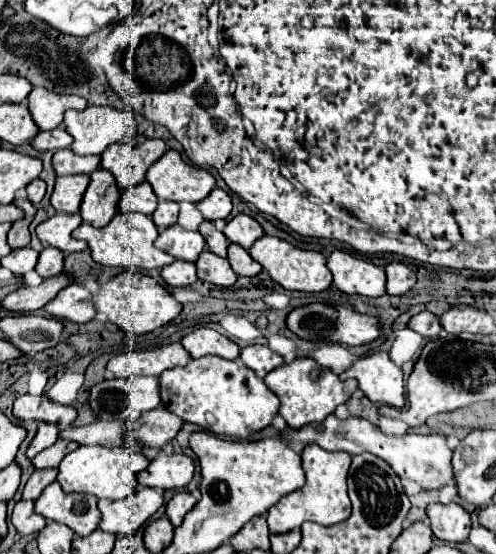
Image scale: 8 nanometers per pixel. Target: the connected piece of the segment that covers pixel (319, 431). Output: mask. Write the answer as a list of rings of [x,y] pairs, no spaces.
[[[331,413],[325,421],[319,425],[305,425],[301,429],[285,427],[281,433],[281,439],[285,443],[299,443],[299,445],[321,445],[325,451],[347,451],[349,455],[359,453],[373,453],[387,461],[391,469],[407,481],[419,483],[423,489],[439,489],[445,483],[453,485],[453,473],[451,473],[451,455],[453,451],[447,447],[447,441],[443,435],[431,433],[431,435],[417,435],[417,433],[405,433],[405,435],[385,435],[377,425],[363,417],[347,417],[339,419],[335,413]]]

